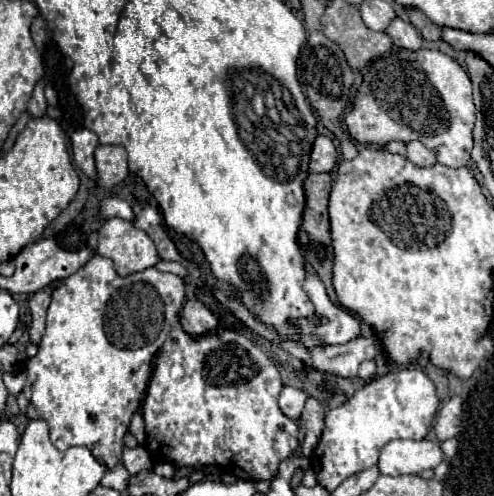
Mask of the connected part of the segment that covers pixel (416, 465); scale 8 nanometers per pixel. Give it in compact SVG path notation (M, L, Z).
M391 440L379 456L379 470L387 476L419 474L437 468L443 460L443 450L433 440Z

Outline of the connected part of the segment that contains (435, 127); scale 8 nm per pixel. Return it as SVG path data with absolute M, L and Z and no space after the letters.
M419 48L383 56L365 74L345 124L349 134L361 144L383 148L391 140L421 140L433 150L439 164L449 168L467 166L475 124L471 80L453 58L439 50Z

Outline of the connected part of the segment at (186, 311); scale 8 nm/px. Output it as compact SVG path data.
M189 298L181 312L179 312L179 320L183 324L183 328L193 334L193 336L201 336L205 332L211 332L217 328L217 318L205 308L205 304L197 298Z

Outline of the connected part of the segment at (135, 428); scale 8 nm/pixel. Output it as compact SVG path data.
M135 412L135 414L133 414L131 424L129 424L129 432L137 438L137 442L139 442L139 444L145 440L145 426L143 426L143 418L141 418L141 414L139 414L139 412Z

